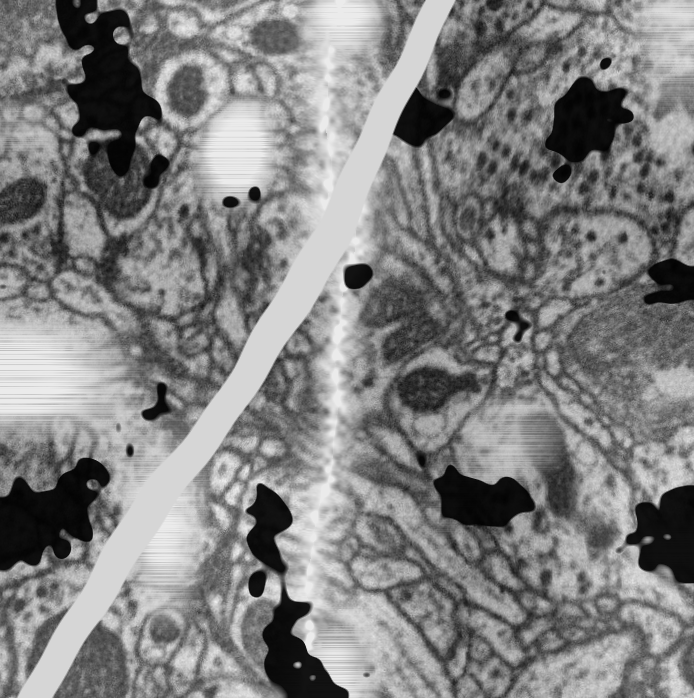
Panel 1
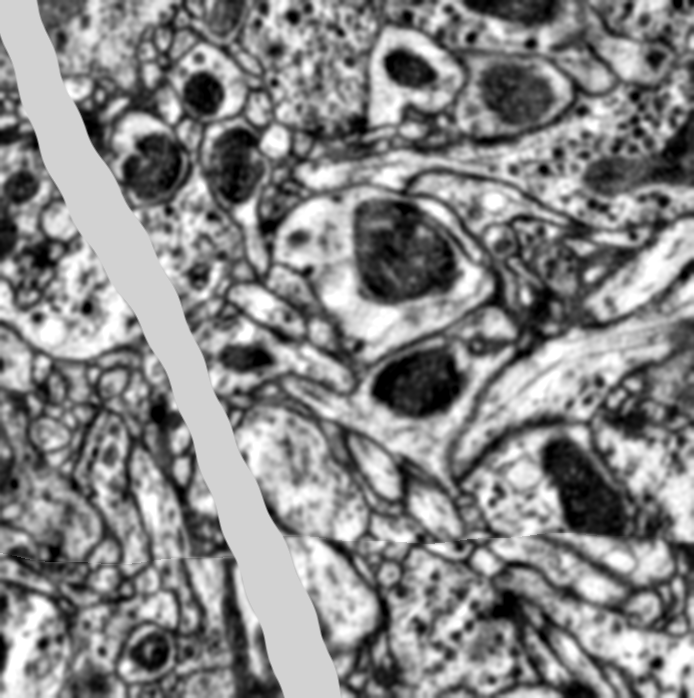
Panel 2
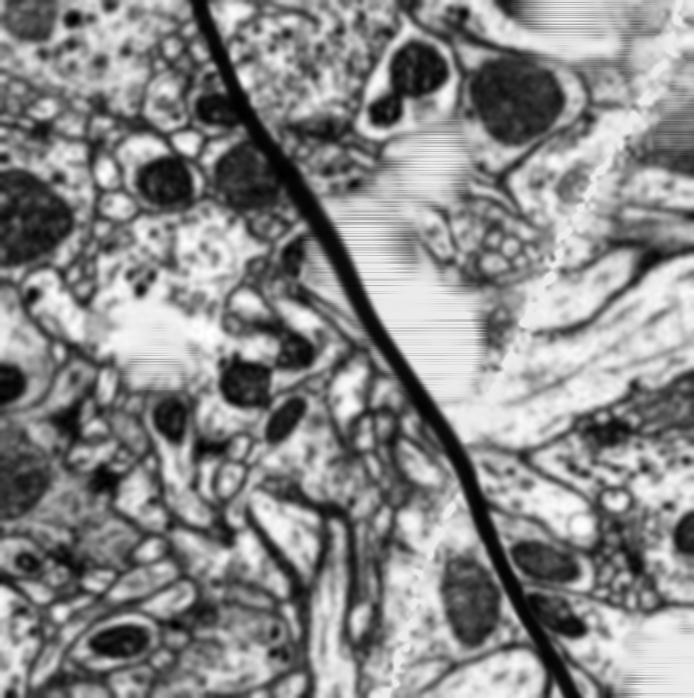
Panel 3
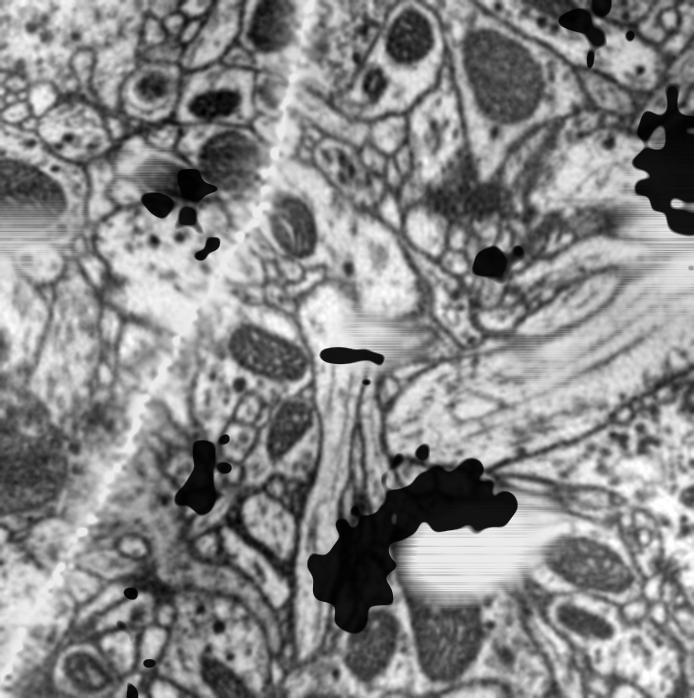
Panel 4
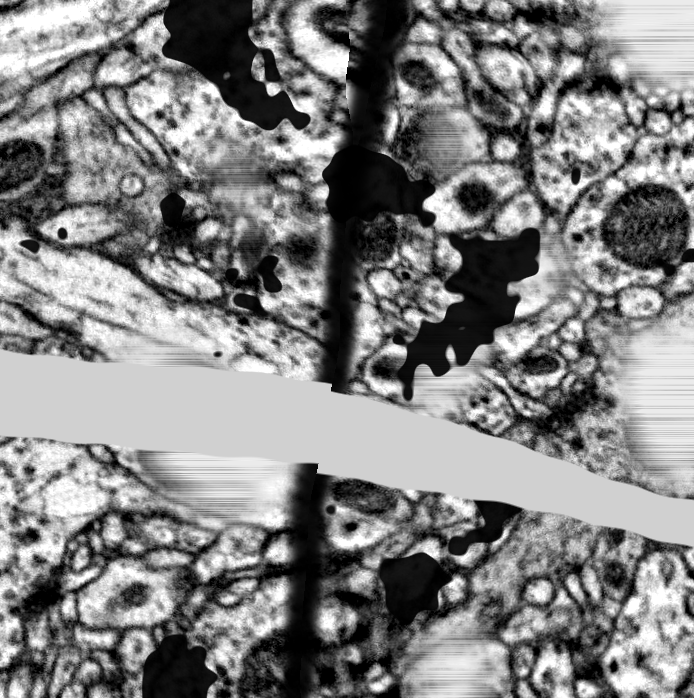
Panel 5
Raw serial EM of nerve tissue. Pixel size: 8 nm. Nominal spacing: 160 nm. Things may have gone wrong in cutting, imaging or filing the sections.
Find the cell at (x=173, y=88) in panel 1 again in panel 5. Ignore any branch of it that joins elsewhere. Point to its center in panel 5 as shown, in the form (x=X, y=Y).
(x=425, y=75)

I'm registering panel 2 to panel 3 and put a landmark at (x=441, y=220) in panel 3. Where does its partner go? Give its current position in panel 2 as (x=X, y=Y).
(x=449, y=203)

